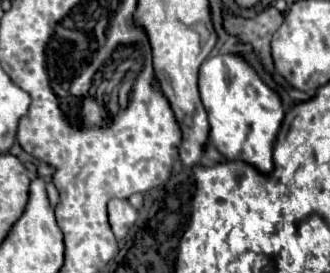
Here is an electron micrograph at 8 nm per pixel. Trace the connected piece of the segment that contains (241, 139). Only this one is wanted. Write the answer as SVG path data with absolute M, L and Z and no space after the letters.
M237 55L209 57L199 69L199 93L209 117L209 143L229 161L247 161L261 173L273 169L273 143L277 139L285 107L275 91L271 91Z

